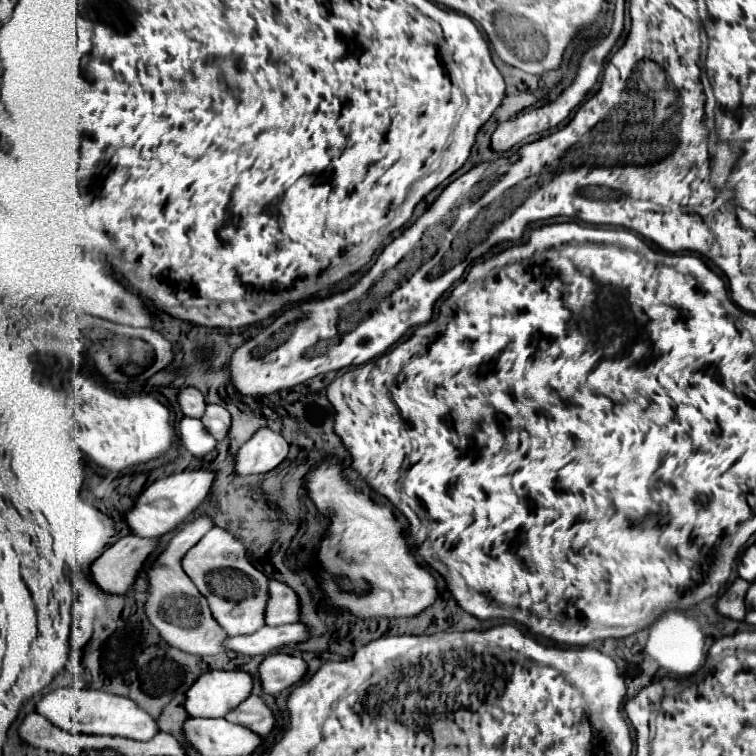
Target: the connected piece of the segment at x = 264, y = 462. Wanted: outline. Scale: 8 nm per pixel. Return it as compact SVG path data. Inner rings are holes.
M260 428L234 456L234 472L238 476L246 474L260 474L274 470L288 452L286 440L272 432L270 428Z

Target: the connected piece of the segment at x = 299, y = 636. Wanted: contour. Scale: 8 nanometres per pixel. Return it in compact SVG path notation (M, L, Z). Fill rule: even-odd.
M300 622L294 624L284 624L284 626L262 626L260 630L246 634L246 636L228 636L222 646L226 650L234 650L238 654L246 656L266 656L272 650L286 646L286 644L296 644L298 640L306 640L308 628Z

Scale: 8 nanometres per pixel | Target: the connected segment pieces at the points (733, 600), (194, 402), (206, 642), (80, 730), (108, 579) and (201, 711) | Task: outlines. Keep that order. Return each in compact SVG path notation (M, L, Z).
M736 578L728 586L728 590L718 598L718 602L714 604L716 612L730 620L744 620L744 616L746 616L746 604L744 604L746 588L748 588L748 582L742 578Z
M182 388L178 394L178 406L184 416L200 418L206 402L204 402L204 396L196 388Z
M196 518L186 522L170 538L166 548L158 554L156 562L148 570L148 590L146 590L146 602L144 602L146 620L158 630L160 638L174 648L196 656L224 652L220 642L226 638L226 634L222 632L222 628L218 628L218 624L214 624L214 618L206 608L206 600L198 596L198 590L194 588L194 584L190 584L188 576L182 572L180 560L182 560L182 552L186 552L186 548L192 548L200 540L200 536L206 534L212 526L214 522L210 518Z
M58 688L46 694L38 704L36 712L50 720L54 726L70 734L102 734L102 736L120 736L130 740L150 740L158 734L156 720L140 710L130 698L116 696L102 690L76 690L76 688Z
M124 536L92 562L92 582L106 594L124 596L134 584L142 564L156 548L156 538Z
M210 670L200 674L188 688L184 708L192 718L220 718L246 700L250 692L252 678L246 672Z

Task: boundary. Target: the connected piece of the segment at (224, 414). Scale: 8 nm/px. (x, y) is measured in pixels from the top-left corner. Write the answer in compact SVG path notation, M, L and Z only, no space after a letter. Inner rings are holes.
M208 404L204 416L200 418L204 428L210 432L210 436L214 436L216 440L224 440L228 430L230 430L230 414L226 408L216 406L216 404Z

